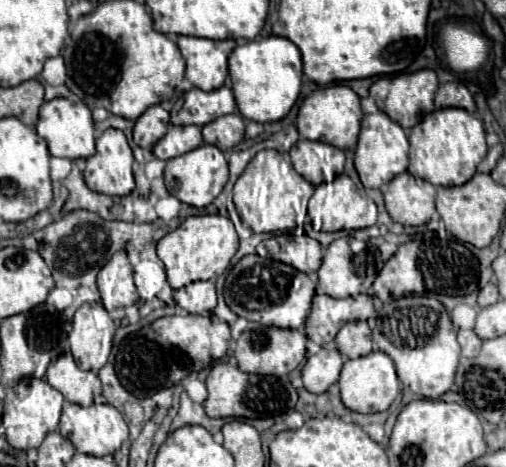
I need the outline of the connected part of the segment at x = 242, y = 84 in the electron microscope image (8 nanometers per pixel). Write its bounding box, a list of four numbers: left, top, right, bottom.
[229,36,303,122]

